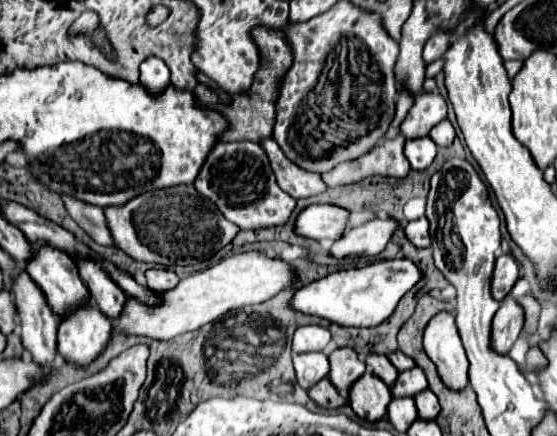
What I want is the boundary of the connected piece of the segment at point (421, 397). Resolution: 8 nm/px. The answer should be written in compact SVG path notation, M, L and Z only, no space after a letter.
M428 388L422 390L422 392L418 392L414 396L414 402L416 402L418 416L424 418L424 420L434 420L436 412L440 412L440 404L436 400L436 394L432 394Z

